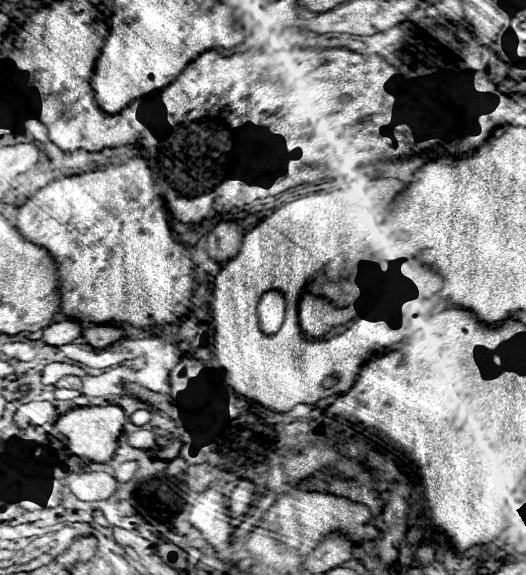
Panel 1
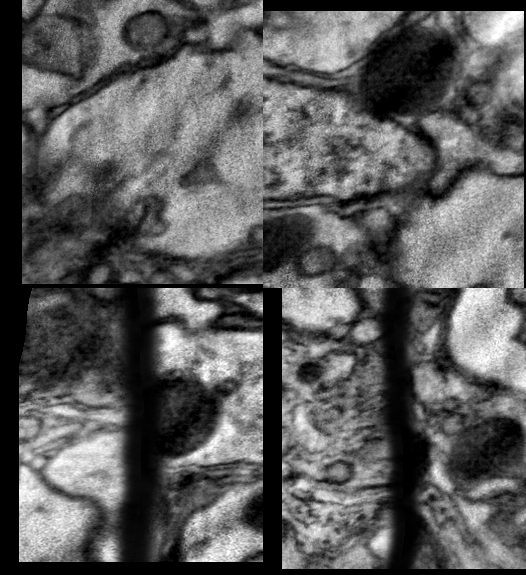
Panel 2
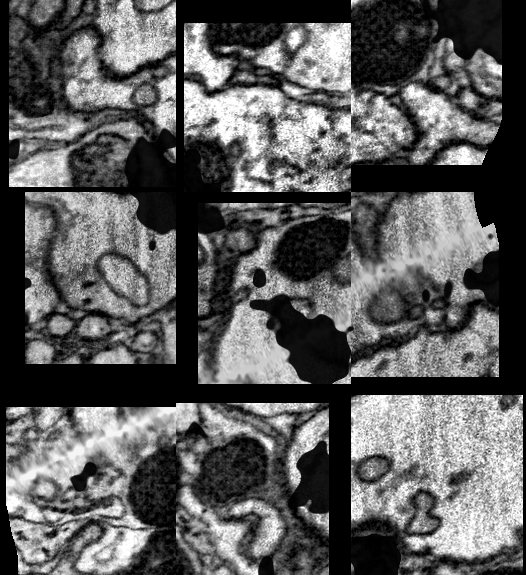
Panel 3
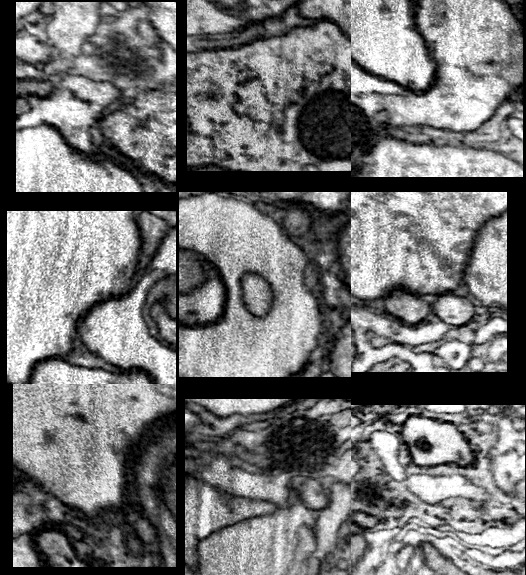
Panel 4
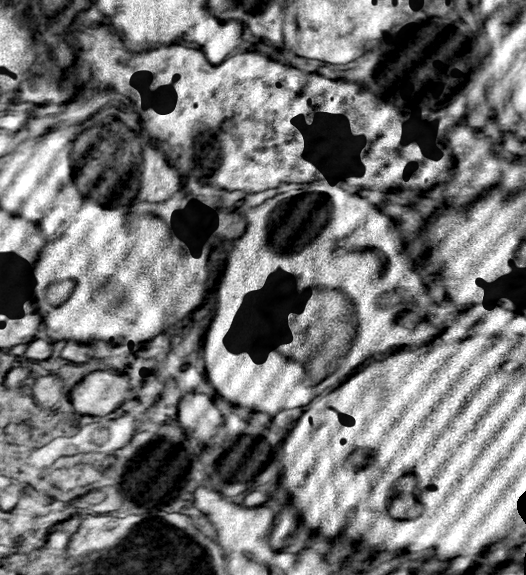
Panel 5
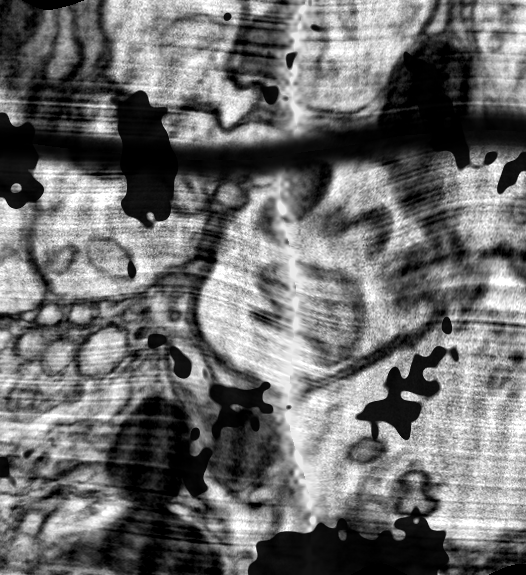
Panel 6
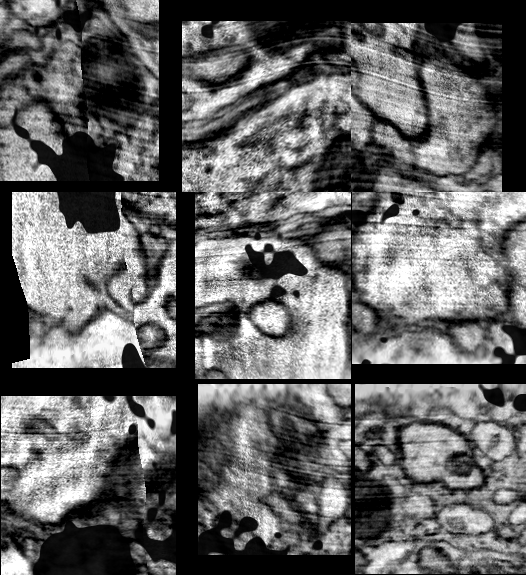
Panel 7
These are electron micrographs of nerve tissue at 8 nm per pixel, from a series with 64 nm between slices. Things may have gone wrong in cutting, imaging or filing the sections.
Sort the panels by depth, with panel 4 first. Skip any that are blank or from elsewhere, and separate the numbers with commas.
4, 1, 7, 2, 3, 6, 5

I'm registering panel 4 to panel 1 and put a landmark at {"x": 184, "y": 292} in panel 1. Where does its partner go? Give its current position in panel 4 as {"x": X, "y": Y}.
{"x": 348, "y": 271}

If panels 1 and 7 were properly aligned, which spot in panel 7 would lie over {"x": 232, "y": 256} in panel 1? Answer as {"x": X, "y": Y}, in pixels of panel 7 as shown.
{"x": 324, "y": 263}

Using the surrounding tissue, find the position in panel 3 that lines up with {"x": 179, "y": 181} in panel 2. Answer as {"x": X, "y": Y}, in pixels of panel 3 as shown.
{"x": 448, "y": 478}

